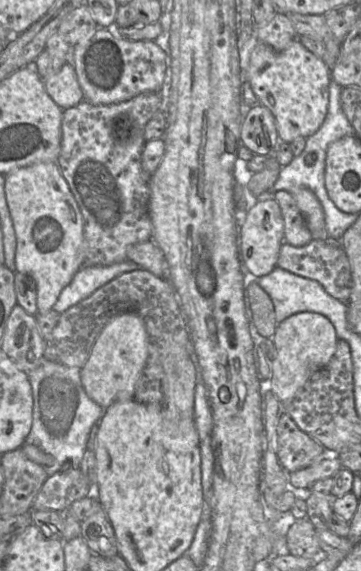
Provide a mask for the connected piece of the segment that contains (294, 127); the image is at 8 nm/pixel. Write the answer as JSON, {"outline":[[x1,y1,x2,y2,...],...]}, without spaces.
{"outline":[[298,39,280,52,266,44,257,43,250,55,246,80,258,103,273,115,281,142,289,144,299,136,307,138,322,125,328,111,331,71,322,59,306,50]]}

